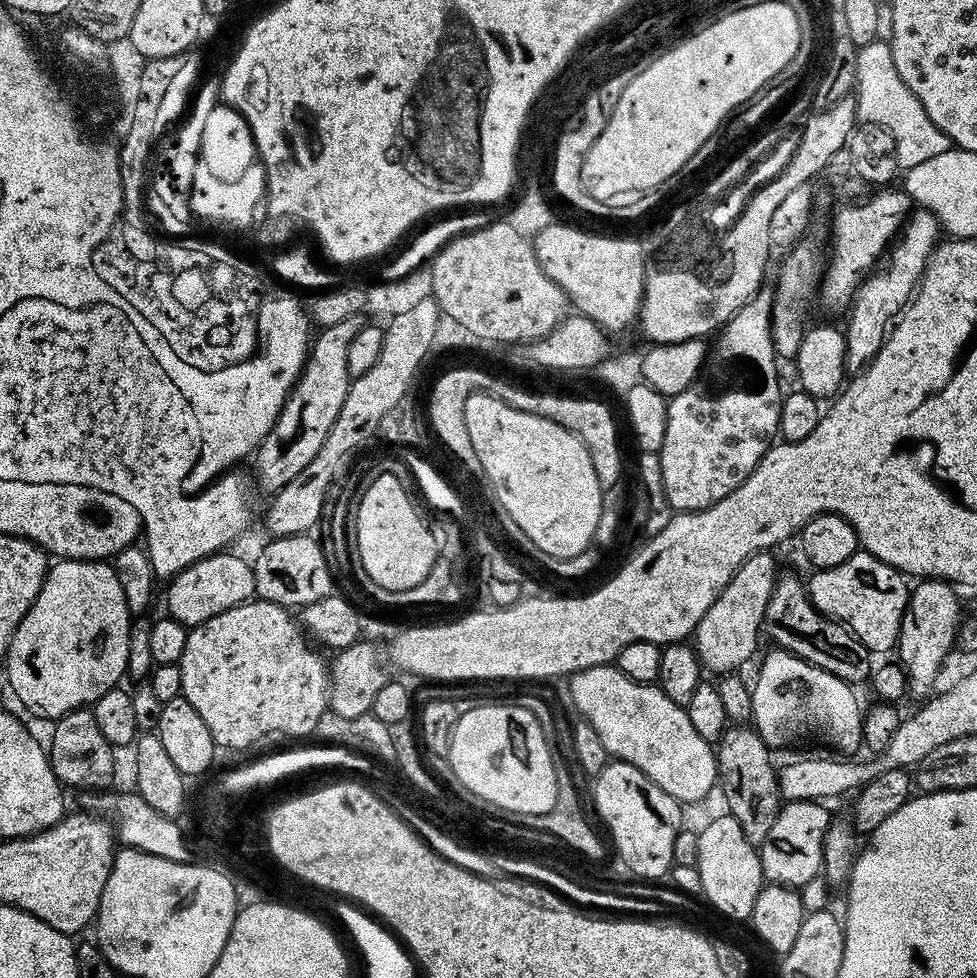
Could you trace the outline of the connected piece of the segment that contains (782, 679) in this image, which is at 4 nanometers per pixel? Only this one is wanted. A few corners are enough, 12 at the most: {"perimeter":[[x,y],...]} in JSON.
{"perimeter":[[773,647],[751,687],[769,749],[863,747],[853,685]]}

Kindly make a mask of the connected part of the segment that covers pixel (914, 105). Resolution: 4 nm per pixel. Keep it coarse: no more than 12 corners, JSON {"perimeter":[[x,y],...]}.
{"perimeter":[[893,47],[857,51],[857,119],[890,132],[907,170],[944,154],[934,126],[902,82]]}

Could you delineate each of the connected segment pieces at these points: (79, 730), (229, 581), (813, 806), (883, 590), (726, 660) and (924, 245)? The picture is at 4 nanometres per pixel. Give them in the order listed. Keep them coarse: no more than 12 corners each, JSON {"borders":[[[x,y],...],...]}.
{"borders":[[[91,709],[61,716],[52,773],[78,792],[109,789],[113,747]],[[223,550],[167,583],[167,615],[193,628],[250,600],[252,565]],[[806,800],[781,807],[759,845],[770,884],[800,890],[821,875],[830,815]],[[857,550],[806,580],[823,616],[873,654],[897,647],[903,572]],[[771,551],[746,558],[694,633],[707,671],[735,673],[766,624]],[[913,211],[852,297],[844,363],[863,370],[912,299],[941,236]]]}

